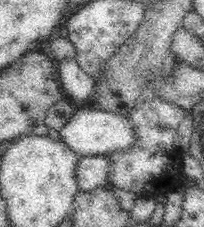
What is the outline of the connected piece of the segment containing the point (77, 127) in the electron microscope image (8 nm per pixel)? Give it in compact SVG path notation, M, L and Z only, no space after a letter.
M89 104L77 105L74 113L59 131L61 142L76 156L104 155L131 146L133 129L129 119L122 119L113 113L104 113Z

